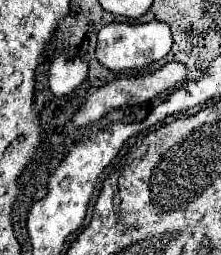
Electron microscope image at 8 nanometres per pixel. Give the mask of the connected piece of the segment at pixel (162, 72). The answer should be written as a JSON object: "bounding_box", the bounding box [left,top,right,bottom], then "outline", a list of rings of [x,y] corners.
{"bounding_box":[74,63,188,129],"outline":[[[166,63],[162,69],[158,69],[154,73],[144,73],[140,77],[122,77],[122,79],[116,79],[116,81],[100,87],[100,89],[92,87],[92,89],[88,89],[88,97],[86,97],[84,105],[80,107],[80,111],[74,117],[74,125],[78,129],[88,129],[92,123],[100,121],[106,113],[110,113],[114,109],[124,109],[124,107],[130,107],[130,105],[150,103],[160,93],[182,85],[186,79],[188,79],[188,69],[182,63]]]}

